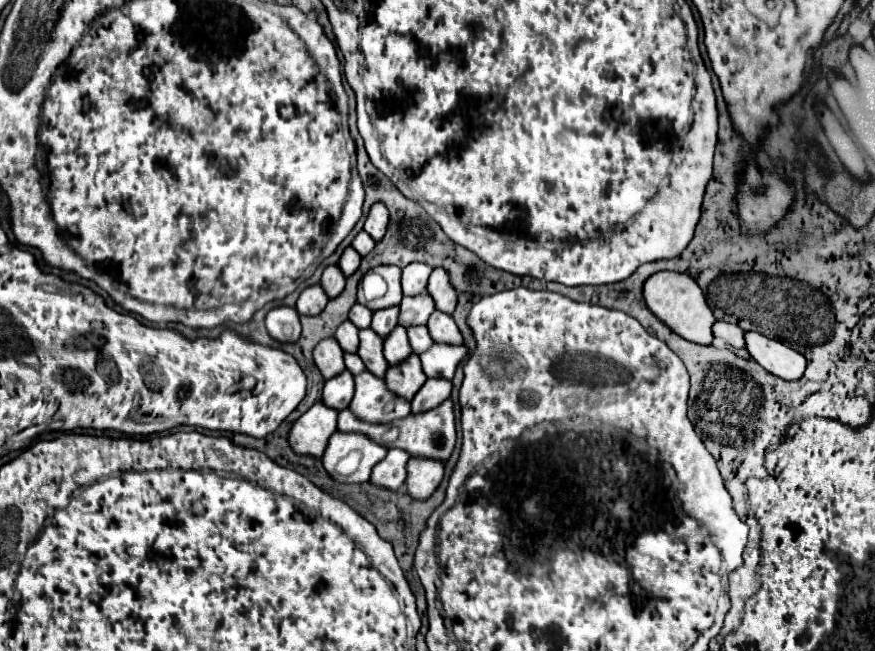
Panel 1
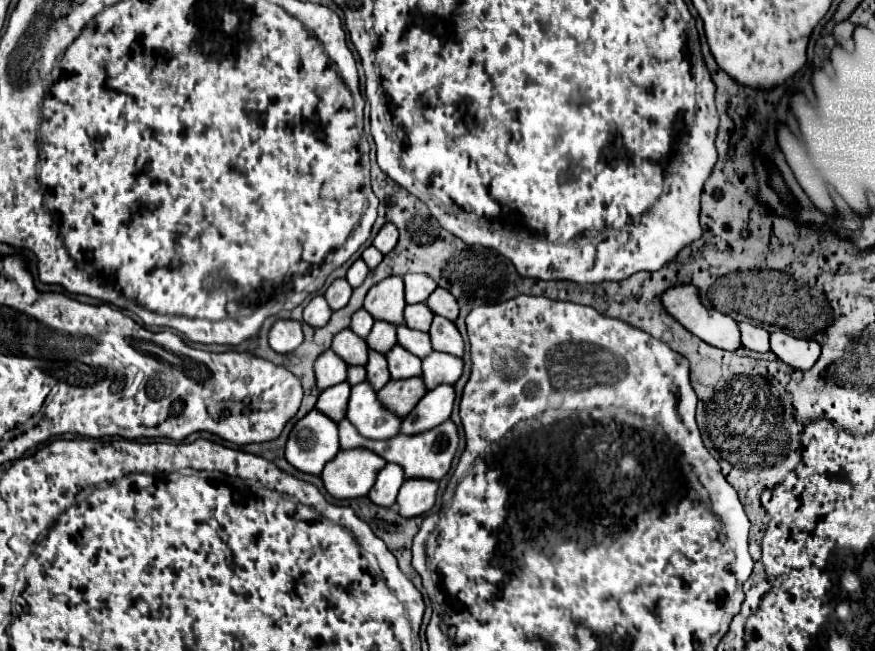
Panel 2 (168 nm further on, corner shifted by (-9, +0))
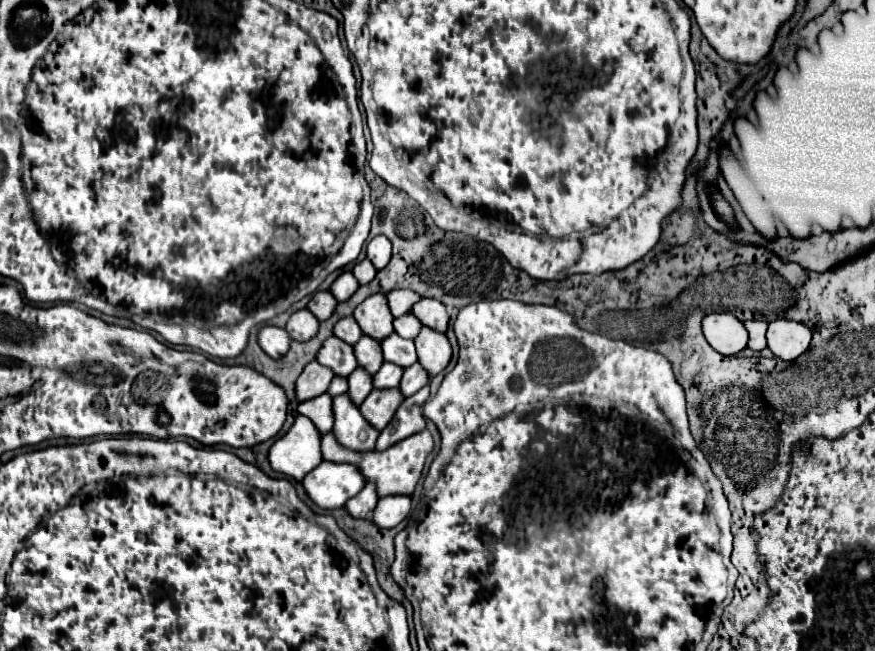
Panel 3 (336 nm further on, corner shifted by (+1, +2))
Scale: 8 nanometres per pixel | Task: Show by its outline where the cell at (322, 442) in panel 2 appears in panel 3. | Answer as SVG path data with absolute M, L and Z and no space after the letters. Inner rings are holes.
M299 415L293 427L269 449L269 463L273 471L297 481L301 481L321 461L321 433L317 433L317 427L303 415Z

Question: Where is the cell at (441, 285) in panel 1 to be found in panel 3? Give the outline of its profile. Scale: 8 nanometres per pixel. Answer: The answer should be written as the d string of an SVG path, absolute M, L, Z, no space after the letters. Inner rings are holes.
M421 299L413 305L413 315L427 327L433 327L441 333L447 331L449 313L445 311L445 305L437 299Z

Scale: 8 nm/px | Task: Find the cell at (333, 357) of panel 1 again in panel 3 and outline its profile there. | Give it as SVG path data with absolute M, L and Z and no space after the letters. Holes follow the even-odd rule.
M311 361L297 379L297 399L307 401L307 399L313 399L313 397L325 393L329 389L329 383L333 377L335 375L331 369L327 369L319 361Z

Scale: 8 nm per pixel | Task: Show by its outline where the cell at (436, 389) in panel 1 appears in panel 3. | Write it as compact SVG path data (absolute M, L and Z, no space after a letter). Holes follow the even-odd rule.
M423 387L411 397L405 397L391 423L381 431L377 439L377 449L387 449L389 445L395 445L405 437L423 431L427 427L425 413L423 413L427 399L429 399L429 387Z

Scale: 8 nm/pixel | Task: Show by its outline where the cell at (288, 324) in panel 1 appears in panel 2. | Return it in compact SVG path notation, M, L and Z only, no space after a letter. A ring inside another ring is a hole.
M277 321L269 331L269 345L277 353L291 353L303 343L303 331L299 321Z

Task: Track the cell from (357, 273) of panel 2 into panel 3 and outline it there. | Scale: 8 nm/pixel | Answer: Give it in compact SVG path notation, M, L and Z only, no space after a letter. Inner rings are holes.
M345 271L345 273L341 273L341 275L335 279L335 283L331 285L331 293L335 295L337 301L347 301L347 299L357 291L357 287L359 287L359 283L357 283L357 279L353 277L353 273L351 273L351 271Z

